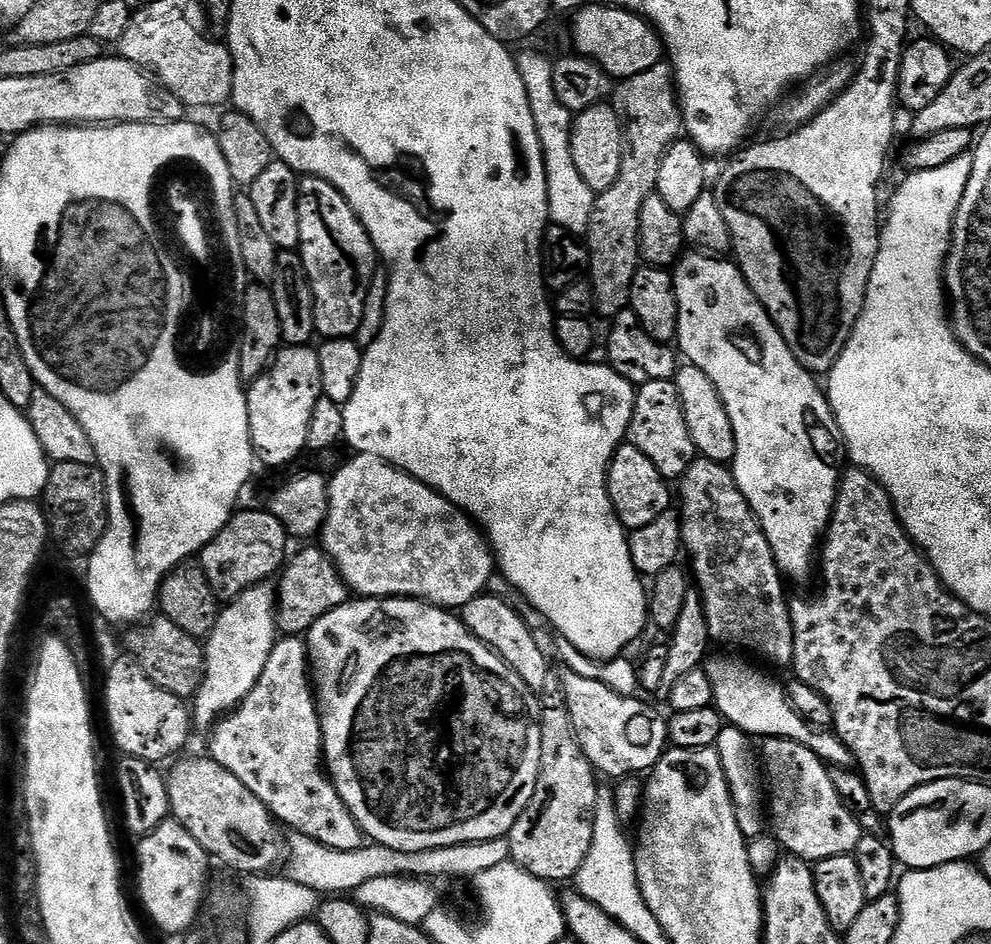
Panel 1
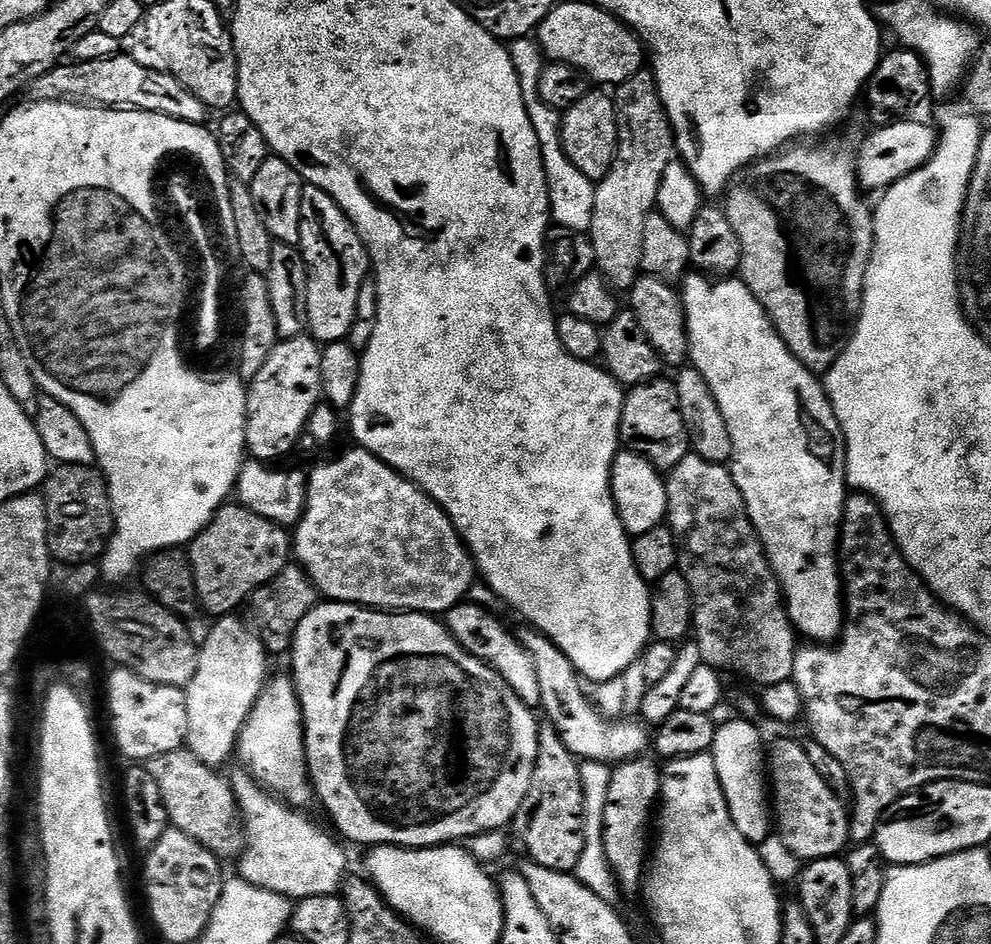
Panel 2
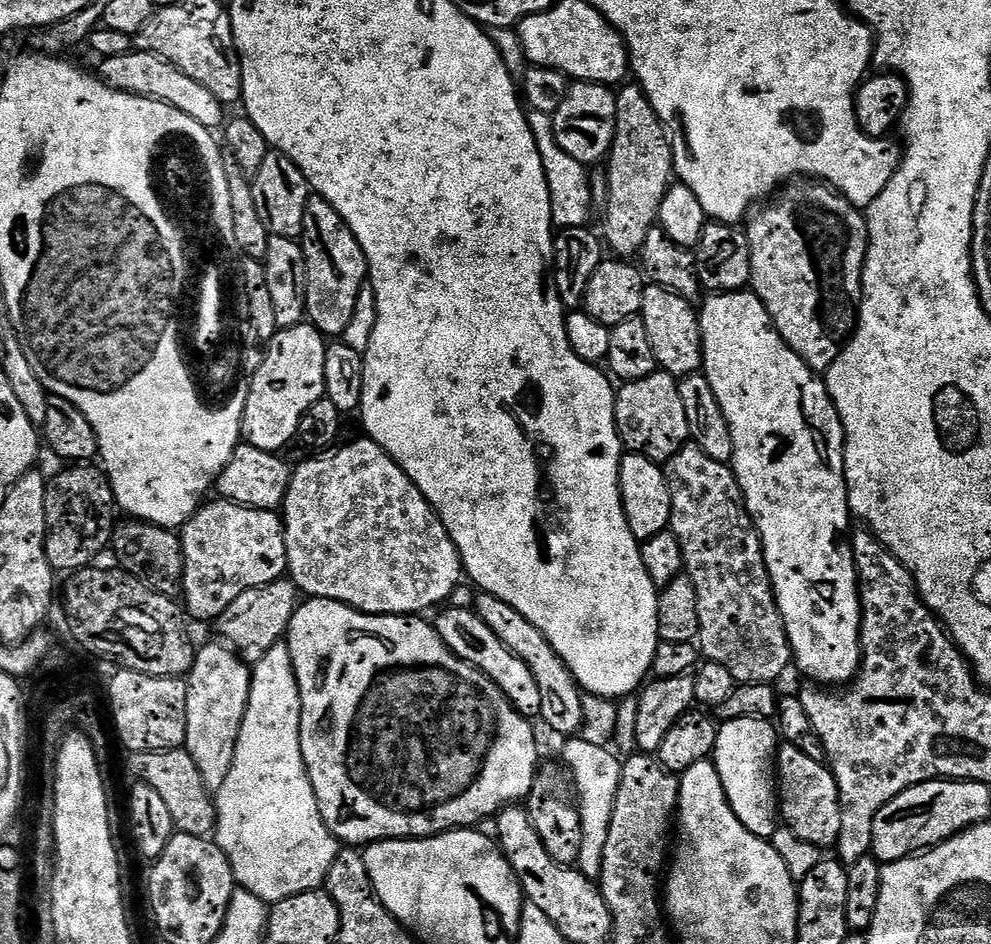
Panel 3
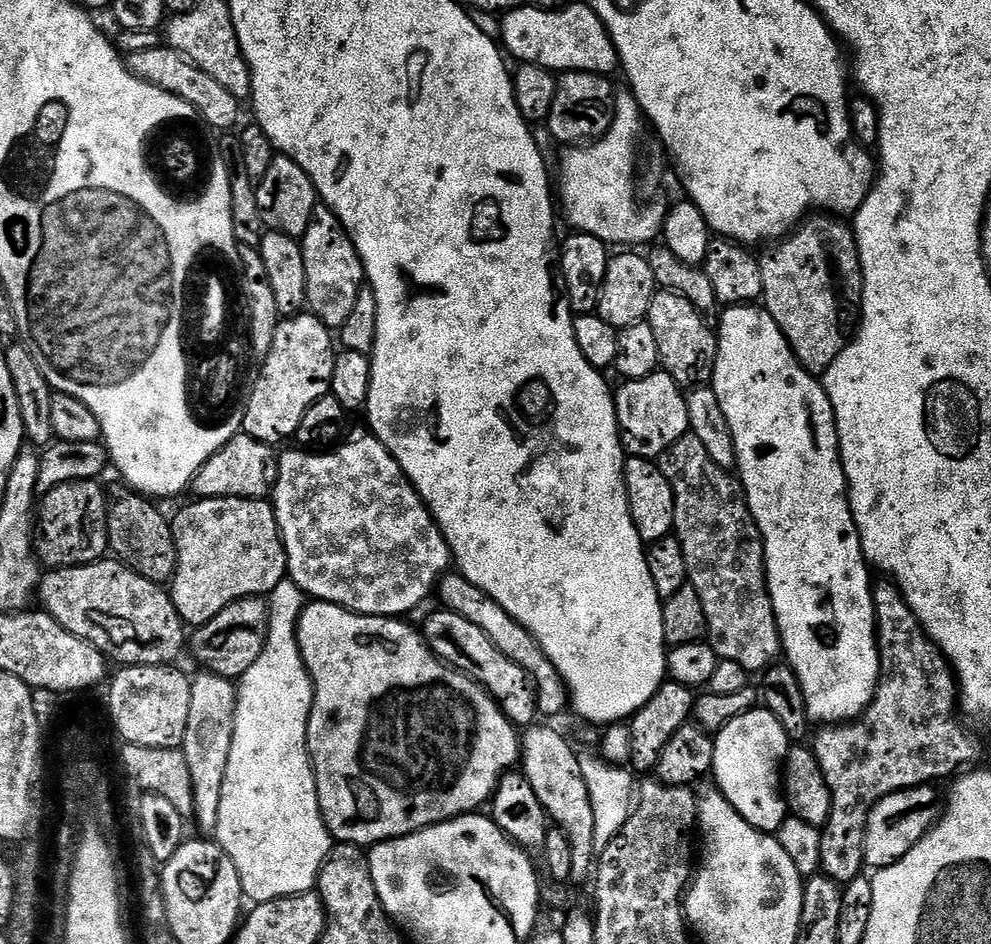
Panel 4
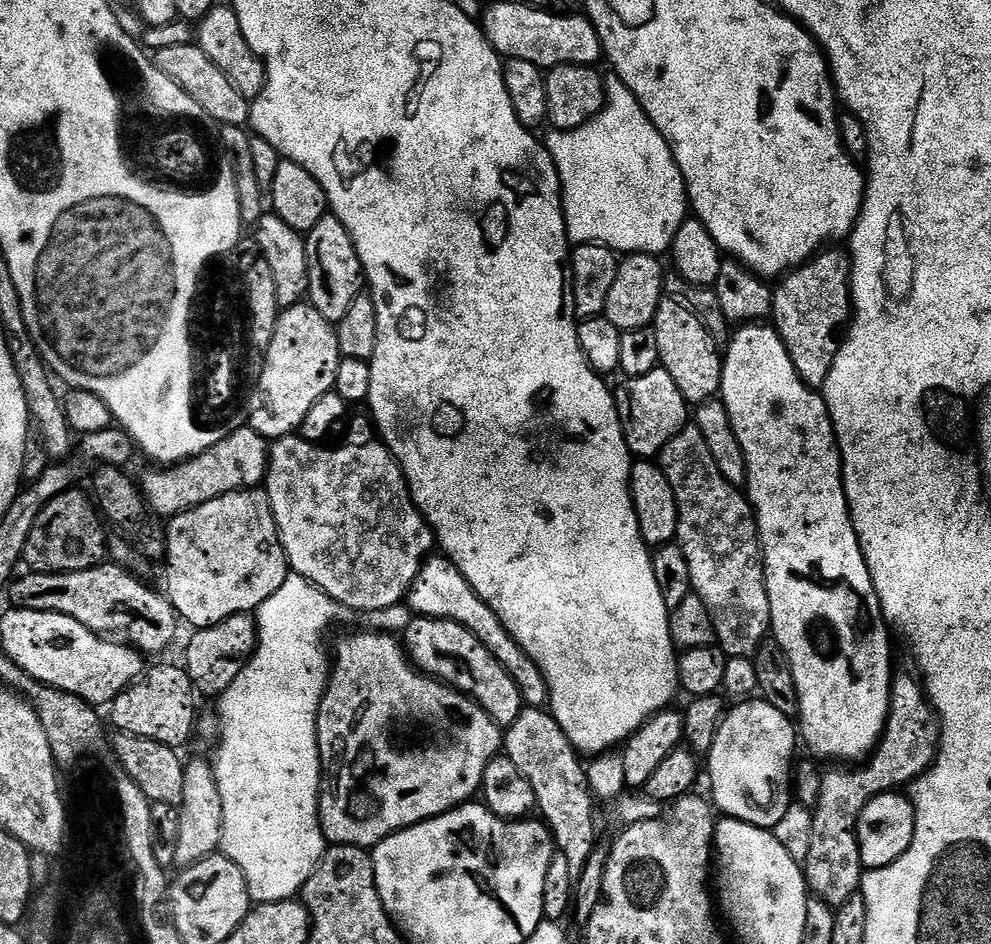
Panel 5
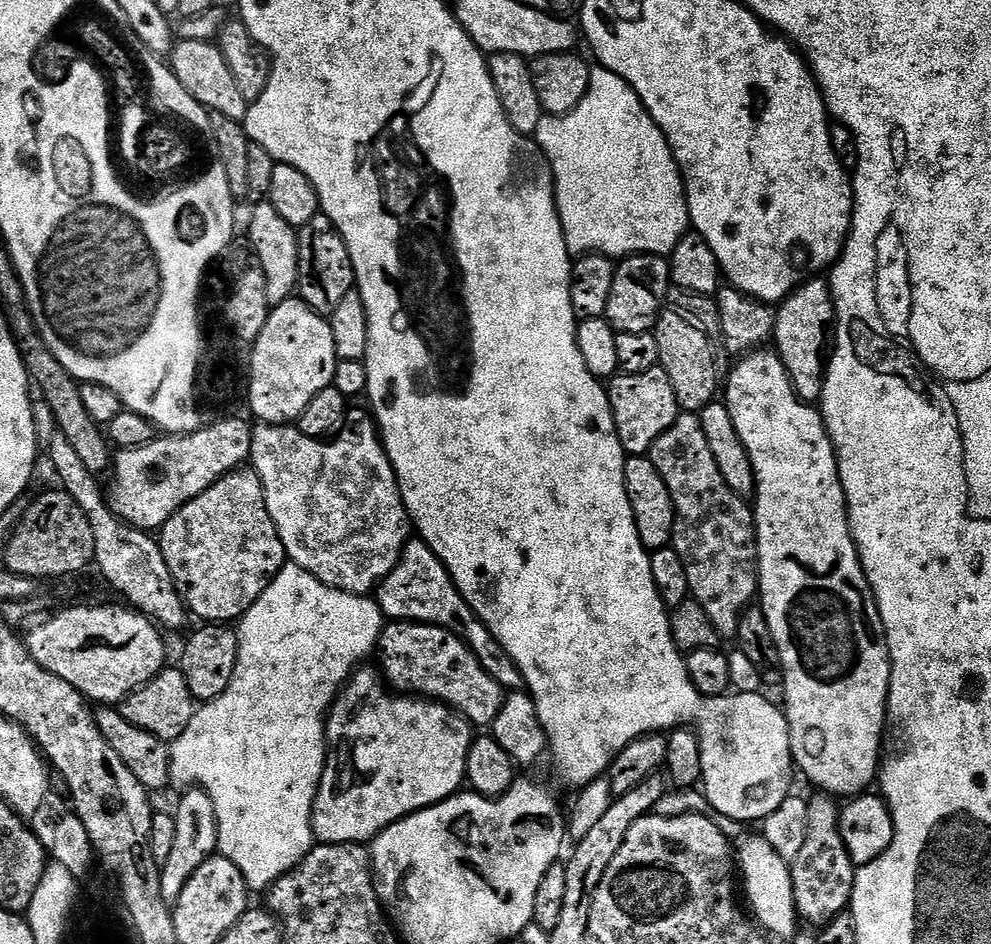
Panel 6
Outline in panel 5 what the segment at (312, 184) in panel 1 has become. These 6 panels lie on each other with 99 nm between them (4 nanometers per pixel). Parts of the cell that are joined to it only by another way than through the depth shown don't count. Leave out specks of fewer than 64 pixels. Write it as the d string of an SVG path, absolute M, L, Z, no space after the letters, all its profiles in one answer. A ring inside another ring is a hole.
M329 214L320 219L314 230L306 234L304 245L308 259L307 303L311 304L314 310L318 310L322 318L342 322L350 306L354 306L354 302L361 299L362 289L366 284L364 267L358 258L352 235L348 233L346 226L342 226L339 218Z

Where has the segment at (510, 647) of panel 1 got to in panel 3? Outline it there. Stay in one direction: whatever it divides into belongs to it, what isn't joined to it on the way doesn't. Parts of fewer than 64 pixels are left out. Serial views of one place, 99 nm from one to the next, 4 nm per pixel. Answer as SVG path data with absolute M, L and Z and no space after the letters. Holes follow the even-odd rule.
M445 607L434 623L435 635L445 644L449 652L453 652L458 660L465 660L483 675L490 677L502 690L505 700L511 702L520 716L530 722L535 721L542 710L542 690L538 690L538 682L530 670L530 666L522 658L518 658L507 646L482 622L479 611L468 608Z

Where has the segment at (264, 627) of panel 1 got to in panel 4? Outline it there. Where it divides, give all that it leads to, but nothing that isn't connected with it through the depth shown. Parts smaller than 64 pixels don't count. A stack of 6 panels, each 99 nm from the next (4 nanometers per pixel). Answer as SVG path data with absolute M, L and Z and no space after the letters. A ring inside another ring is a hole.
M209 672L199 673L200 676L192 680L191 700L190 700L190 717L186 726L186 738L184 739L184 746L182 751L186 754L186 766L190 766L190 782L194 786L194 821L201 828L201 833L212 834L216 831L216 823L218 822L218 805L222 802L222 782L226 782L226 766L230 762L230 746L234 738L233 718L236 716L236 689L235 683L226 680L221 676L214 675Z

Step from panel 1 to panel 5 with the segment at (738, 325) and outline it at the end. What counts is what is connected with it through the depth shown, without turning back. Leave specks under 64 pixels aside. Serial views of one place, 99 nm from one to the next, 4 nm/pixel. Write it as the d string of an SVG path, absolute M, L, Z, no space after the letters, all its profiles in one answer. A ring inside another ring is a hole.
M753 322L737 327L731 333L722 356L722 386L719 399L723 400L730 414L730 422L734 426L734 434L738 434L738 442L744 451L748 479L746 495L752 502L756 514L756 527L760 529L760 542L764 549L764 577L766 590L770 598L770 618L772 619L771 635L790 662L790 670L794 670L794 682L798 686L798 702L800 715L798 728L802 733L802 744L813 752L817 761L828 762L860 762L875 748L884 732L884 723L888 720L888 707L892 701L892 640L888 637L889 625L884 619L884 611L880 608L880 599L874 590L874 582L870 578L870 570L866 566L866 558L860 549L858 534L852 525L852 515L848 509L848 499L844 493L844 466L840 462L840 445L836 443L836 431L828 413L828 403L817 389L810 387L794 370L794 362L790 362L790 354L777 334L775 327L764 322Z

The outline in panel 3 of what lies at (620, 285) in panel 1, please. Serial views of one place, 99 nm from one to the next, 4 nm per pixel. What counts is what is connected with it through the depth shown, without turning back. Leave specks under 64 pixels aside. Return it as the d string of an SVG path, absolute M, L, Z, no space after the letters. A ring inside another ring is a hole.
M628 82L622 90L616 92L616 133L612 150L606 157L608 164L608 209L604 212L604 232L602 240L617 257L632 258L639 253L646 242L646 234L660 219L662 198L666 198L668 189L674 180L672 166L672 142L664 123L658 118L654 106L646 98L644 89L639 83Z

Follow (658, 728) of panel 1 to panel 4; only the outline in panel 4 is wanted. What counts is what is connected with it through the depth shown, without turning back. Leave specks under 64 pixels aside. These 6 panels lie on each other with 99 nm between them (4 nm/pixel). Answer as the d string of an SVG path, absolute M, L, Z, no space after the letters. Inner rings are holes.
M449 570L440 579L438 600L447 611L462 614L462 618L474 622L474 626L478 626L478 630L482 630L482 634L486 634L486 638L490 638L490 642L494 642L494 646L498 646L498 650L502 650L502 654L510 658L510 662L518 662L518 666L526 670L526 674L536 687L536 706L541 717L556 716L563 708L569 707L568 688L558 674L554 662L546 658L542 646L538 646L536 639L517 620L510 618L510 614L506 614L506 610L502 610L502 606L498 606L498 602L494 602L490 594L474 586L474 582L470 582L458 570Z

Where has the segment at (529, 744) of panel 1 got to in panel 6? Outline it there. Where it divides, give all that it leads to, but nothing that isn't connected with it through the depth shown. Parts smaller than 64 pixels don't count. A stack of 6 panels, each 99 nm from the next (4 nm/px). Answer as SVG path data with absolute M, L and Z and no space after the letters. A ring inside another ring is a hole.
M368 666L361 667L358 674L353 675L349 683L345 684L340 695L336 698L334 707L326 717L326 763L324 773L320 779L320 788L316 792L316 801L312 807L312 835L320 844L363 844L376 839L381 832L387 830L391 824L398 822L403 816L412 812L420 812L431 804L440 804L444 800L457 795L458 789L466 780L466 758L472 749L474 739L473 725L467 723L463 716L457 714L447 706L441 706L431 698L408 698L412 700L392 700L388 692L384 692L383 683L376 684L376 676Z

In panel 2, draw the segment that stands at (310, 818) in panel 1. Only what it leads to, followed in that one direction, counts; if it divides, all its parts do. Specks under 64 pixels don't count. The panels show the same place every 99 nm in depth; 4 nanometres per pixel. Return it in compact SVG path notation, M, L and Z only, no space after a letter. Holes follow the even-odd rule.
M291 675L269 679L244 728L240 731L238 760L245 764L253 780L264 785L289 806L304 806L314 800L310 783L310 765L304 749L304 710L300 707L300 695Z

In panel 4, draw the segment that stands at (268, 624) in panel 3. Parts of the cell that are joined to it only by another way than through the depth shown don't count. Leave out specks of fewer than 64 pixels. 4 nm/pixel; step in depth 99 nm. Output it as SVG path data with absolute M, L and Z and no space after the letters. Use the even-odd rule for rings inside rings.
M251 596L226 606L218 618L210 618L210 622L195 629L190 636L190 652L192 648L201 669L236 682L246 674L246 670L250 670L250 666L254 666L254 662L258 662L258 654L262 654L267 641L268 600Z

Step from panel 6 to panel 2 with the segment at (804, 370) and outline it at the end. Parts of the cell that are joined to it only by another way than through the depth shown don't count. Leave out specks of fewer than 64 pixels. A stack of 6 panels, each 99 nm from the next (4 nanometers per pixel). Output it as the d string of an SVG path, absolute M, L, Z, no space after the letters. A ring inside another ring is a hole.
M827 140L809 143L809 148L792 146L749 164L728 185L728 201L722 204L738 242L742 242L739 275L744 285L768 311L794 358L813 374L827 374L852 340L874 243L873 213L860 212L864 200L859 196L862 189L856 178L856 152L844 140Z

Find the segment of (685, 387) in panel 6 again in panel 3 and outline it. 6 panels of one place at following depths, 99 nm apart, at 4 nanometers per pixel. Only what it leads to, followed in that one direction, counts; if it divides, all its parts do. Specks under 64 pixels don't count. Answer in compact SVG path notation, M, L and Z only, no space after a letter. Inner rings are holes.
M649 283L644 290L639 317L648 331L656 363L663 371L669 372L671 376L683 378L695 376L703 369L704 343L700 318L693 301L666 290L661 284Z

